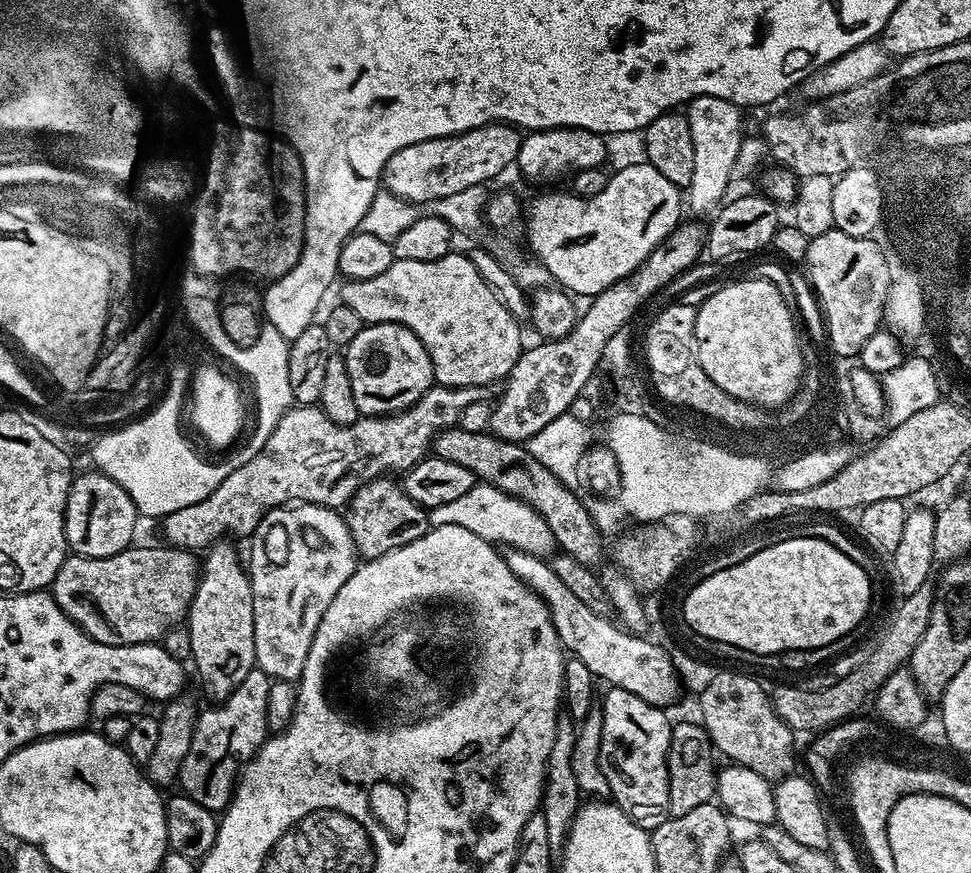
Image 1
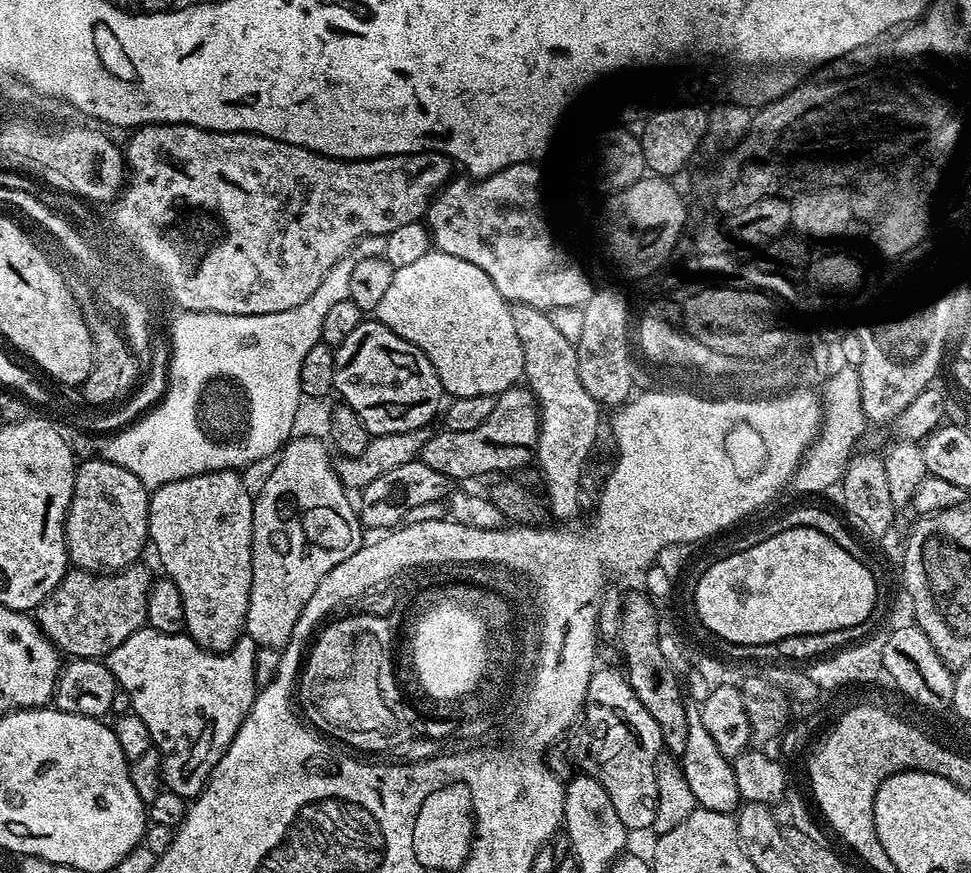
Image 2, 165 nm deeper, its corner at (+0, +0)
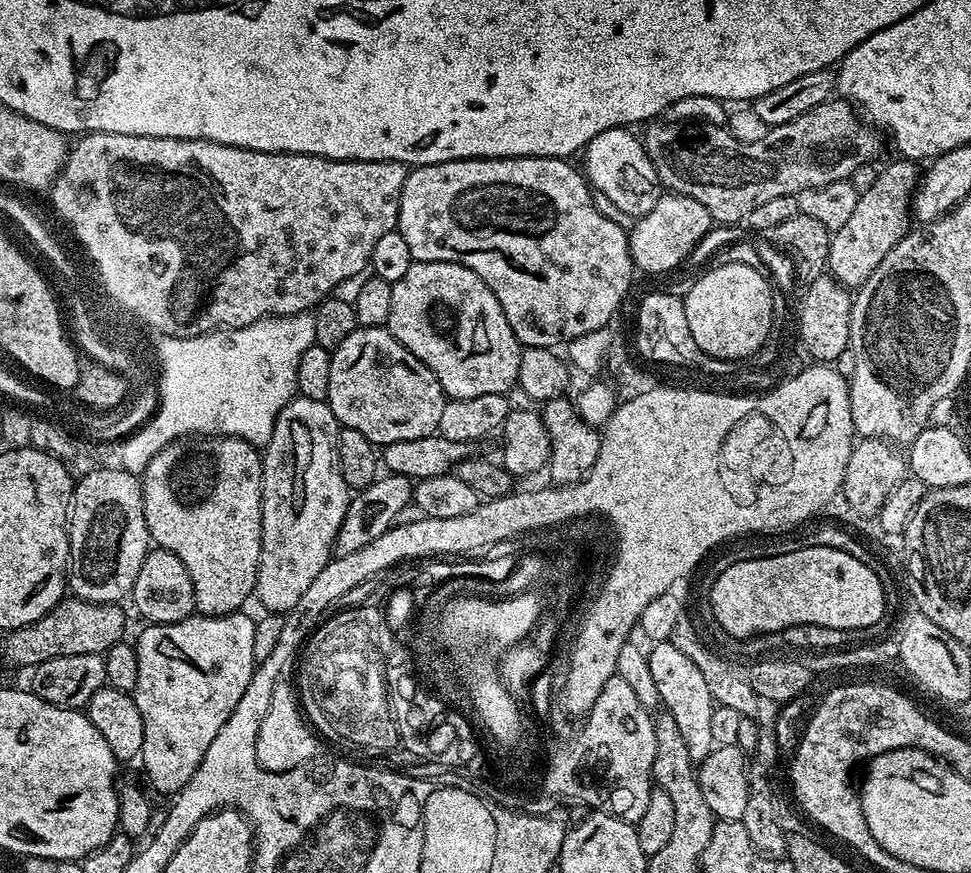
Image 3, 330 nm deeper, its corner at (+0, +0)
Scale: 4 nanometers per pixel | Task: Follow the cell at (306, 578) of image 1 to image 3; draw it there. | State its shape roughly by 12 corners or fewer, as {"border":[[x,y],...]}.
{"border":[[297,395],[263,445],[254,596],[287,614],[334,555],[341,424]]}

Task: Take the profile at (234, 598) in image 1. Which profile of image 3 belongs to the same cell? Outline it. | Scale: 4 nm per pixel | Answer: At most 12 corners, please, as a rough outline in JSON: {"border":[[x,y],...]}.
{"border":[[237,436],[167,444],[149,537],[195,611],[229,616],[260,565],[264,466]]}

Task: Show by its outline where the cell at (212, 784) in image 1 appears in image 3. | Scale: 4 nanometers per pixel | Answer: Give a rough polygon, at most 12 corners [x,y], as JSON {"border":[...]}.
{"border":[[256,620],[134,640],[148,780],[179,794],[249,695]]}

